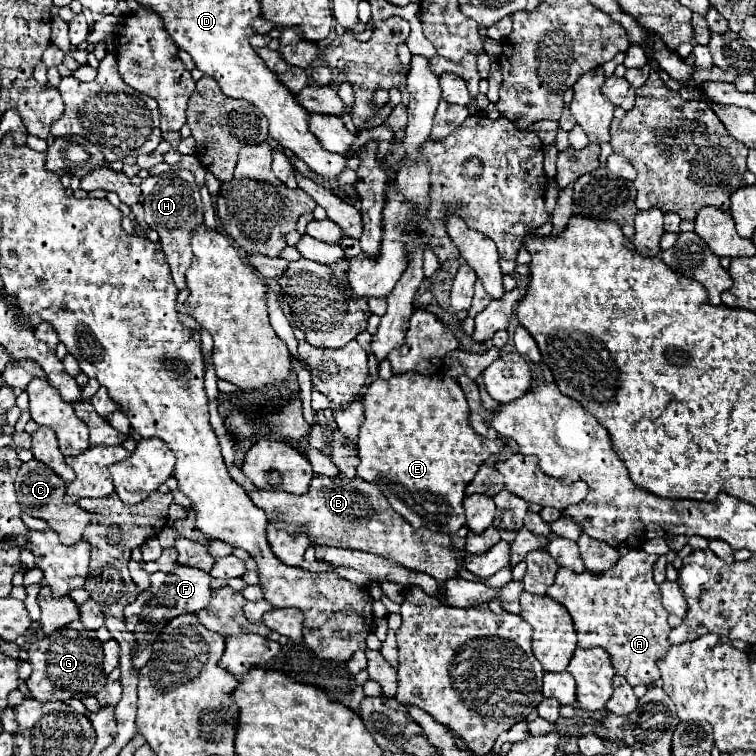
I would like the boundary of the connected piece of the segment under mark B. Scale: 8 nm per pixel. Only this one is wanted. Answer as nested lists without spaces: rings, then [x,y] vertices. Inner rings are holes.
[[[315,474],[311,488],[303,496],[287,492],[249,492],[255,506],[265,510],[269,522],[285,524],[287,532],[307,532],[317,544],[363,550],[373,554],[383,554],[409,570],[427,572],[437,582],[455,578],[457,570],[463,566],[463,554],[455,552],[447,534],[431,534],[431,530],[415,530],[401,514],[391,510],[391,504],[373,484],[363,482],[363,478],[349,480],[345,474],[337,478],[327,478]]]

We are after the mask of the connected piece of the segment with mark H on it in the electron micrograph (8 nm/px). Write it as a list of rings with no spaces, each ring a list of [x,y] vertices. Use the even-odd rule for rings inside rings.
[[[177,168],[167,170],[159,176],[149,176],[141,182],[141,190],[145,196],[143,208],[145,208],[145,222],[159,232],[159,242],[163,244],[163,252],[167,256],[167,262],[171,266],[171,276],[179,290],[185,288],[185,272],[191,266],[191,246],[189,246],[189,234],[191,230],[203,222],[203,208],[201,208],[201,196],[199,186],[195,184],[195,176],[189,170]]]

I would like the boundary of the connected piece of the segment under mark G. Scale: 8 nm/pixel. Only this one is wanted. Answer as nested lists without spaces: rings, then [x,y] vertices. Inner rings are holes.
[[[77,622],[53,632],[51,638],[47,636],[33,642],[29,648],[29,664],[33,666],[33,672],[27,678],[27,688],[39,702],[69,698],[83,700],[95,696],[107,684],[107,674],[103,674],[103,642],[97,636],[89,636]]]

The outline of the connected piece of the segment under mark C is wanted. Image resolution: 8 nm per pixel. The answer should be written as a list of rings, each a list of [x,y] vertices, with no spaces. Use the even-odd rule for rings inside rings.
[[[29,460],[19,468],[19,474],[15,478],[15,492],[17,492],[17,502],[21,506],[23,512],[27,512],[29,516],[35,518],[43,518],[49,522],[51,530],[55,530],[59,534],[59,540],[67,546],[81,542],[85,528],[91,524],[91,516],[87,510],[83,510],[77,504],[65,504],[63,496],[65,496],[65,482],[63,478],[59,478],[53,470],[49,470],[49,466],[45,466],[39,460]]]

